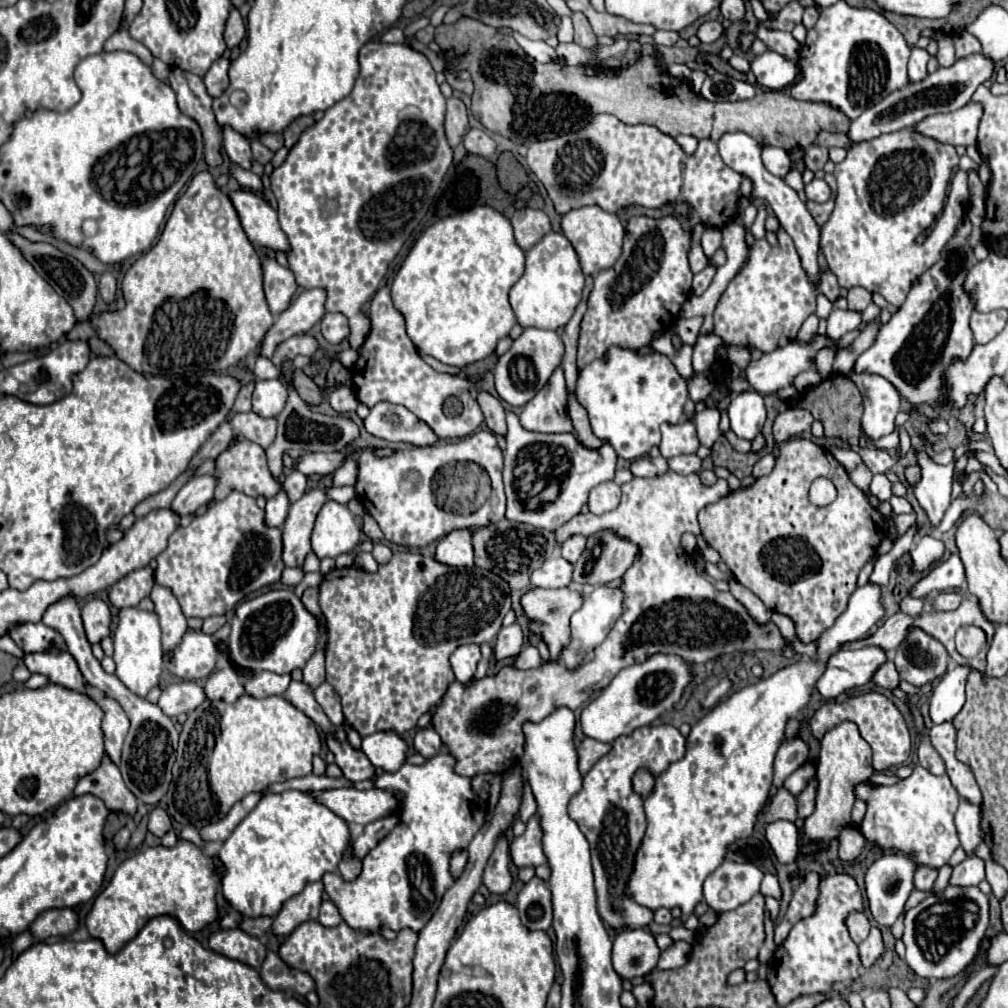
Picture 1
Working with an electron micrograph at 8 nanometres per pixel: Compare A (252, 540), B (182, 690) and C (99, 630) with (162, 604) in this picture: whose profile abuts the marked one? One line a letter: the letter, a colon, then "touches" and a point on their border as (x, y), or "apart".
A: touches (174, 597)
B: apart
C: apart

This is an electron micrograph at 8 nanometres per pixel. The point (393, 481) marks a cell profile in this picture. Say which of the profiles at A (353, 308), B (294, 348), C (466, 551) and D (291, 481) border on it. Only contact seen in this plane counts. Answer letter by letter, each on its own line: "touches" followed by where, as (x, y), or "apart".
A: apart
B: apart
C: touches (452, 530)
D: apart

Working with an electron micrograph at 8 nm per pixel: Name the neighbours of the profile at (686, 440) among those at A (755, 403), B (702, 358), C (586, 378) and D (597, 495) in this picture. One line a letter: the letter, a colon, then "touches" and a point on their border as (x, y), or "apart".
A: apart
B: apart
C: touches (666, 423)
D: apart

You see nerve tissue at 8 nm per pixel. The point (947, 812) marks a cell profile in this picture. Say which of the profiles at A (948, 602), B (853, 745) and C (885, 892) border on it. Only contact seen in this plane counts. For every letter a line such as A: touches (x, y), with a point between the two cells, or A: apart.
A: apart
B: touches (858, 785)
C: touches (904, 852)

